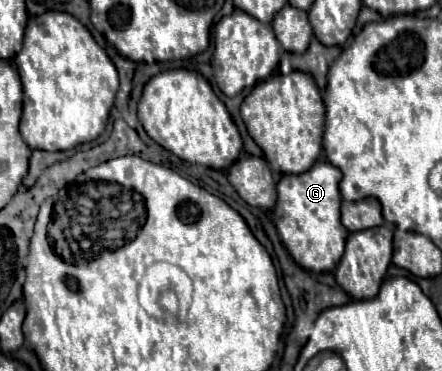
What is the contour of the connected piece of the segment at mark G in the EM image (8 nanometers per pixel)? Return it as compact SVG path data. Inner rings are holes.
M315 162L311 170L303 174L287 174L277 184L277 206L273 210L279 236L293 256L295 264L311 272L331 272L339 264L349 236L341 224L341 172L329 162Z

